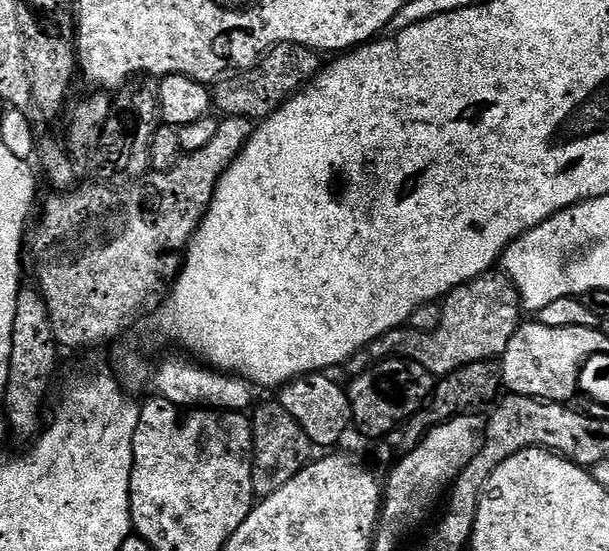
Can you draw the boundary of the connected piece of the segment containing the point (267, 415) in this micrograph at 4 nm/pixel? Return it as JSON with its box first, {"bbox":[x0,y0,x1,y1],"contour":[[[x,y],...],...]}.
{"bbox":[251,400,315,496],"contour":[[[271,400],[271,402],[265,402],[261,407],[259,406],[251,414],[253,493],[257,496],[264,496],[279,492],[279,488],[283,488],[283,484],[287,484],[287,480],[291,480],[304,466],[309,465],[314,457],[315,447],[295,416],[287,412],[287,409],[283,408],[277,400]]]}

